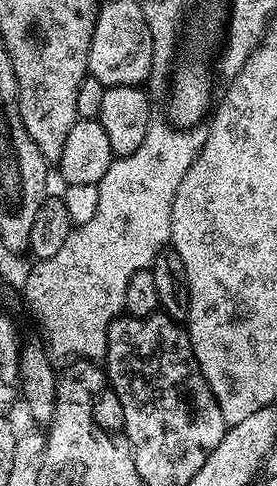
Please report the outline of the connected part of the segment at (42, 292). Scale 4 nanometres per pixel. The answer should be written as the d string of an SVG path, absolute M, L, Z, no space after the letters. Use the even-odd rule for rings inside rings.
M154 121L143 137L143 145L135 153L114 158L113 164L98 181L99 206L91 221L74 226L72 233L63 241L55 257L36 260L23 288L25 299L29 302L41 327L45 330L44 342L54 356L62 355L65 361L101 361L107 349L107 329L125 310L127 281L136 271L148 271L155 257L171 240L171 209L175 201L175 189L179 181L191 169L195 157L205 144L206 128L174 127L168 121Z

